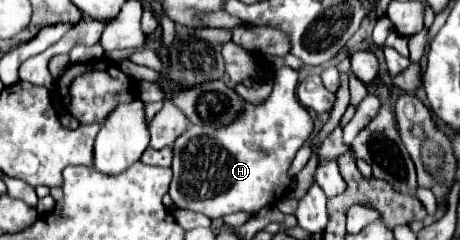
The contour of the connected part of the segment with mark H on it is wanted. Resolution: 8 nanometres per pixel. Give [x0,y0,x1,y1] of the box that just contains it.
[169,68,313,218]

